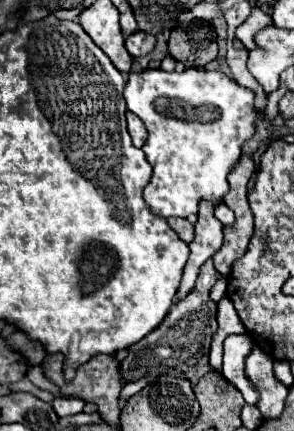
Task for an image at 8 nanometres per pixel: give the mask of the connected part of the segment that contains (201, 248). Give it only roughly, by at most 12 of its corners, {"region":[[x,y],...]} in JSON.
{"region":[[212,203],[198,205],[190,259],[176,301],[190,293],[202,263],[222,245]]}

